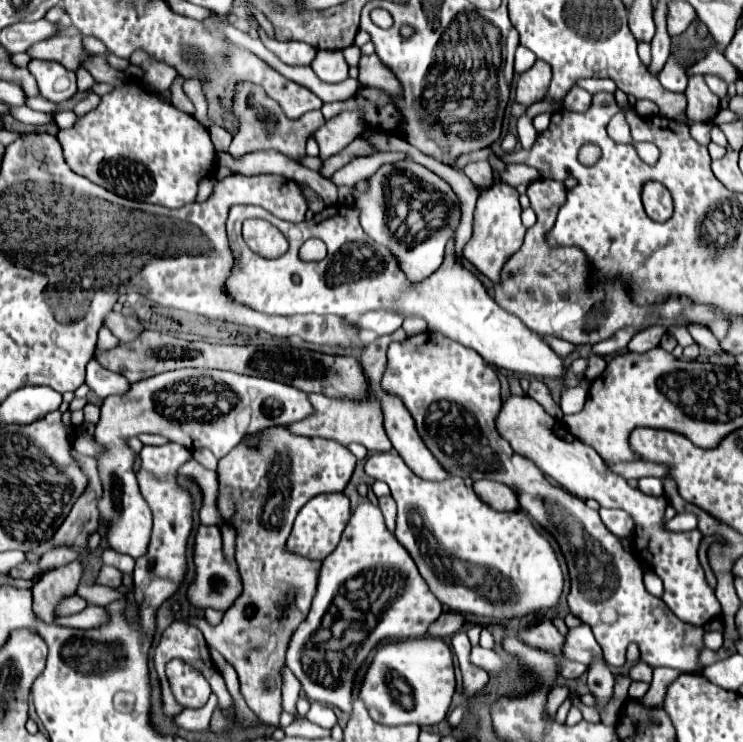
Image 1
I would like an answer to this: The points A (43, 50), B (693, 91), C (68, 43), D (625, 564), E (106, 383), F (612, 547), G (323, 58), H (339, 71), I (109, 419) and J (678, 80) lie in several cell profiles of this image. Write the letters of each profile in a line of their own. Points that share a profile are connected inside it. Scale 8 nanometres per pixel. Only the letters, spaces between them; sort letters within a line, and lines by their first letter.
A C
B
D F
E
G H
I
J

